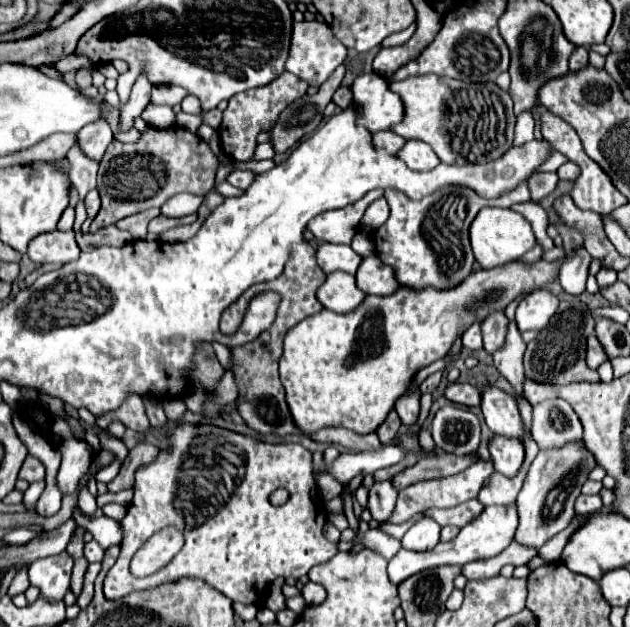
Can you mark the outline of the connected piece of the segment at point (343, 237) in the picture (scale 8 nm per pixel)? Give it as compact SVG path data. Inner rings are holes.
M367 192L361 200L355 204L341 208L341 210L329 210L319 214L317 218L309 220L307 230L313 232L313 236L321 242L333 242L333 244L351 244L351 238L357 232L359 220L365 212L365 208L375 200L383 196L383 192Z

